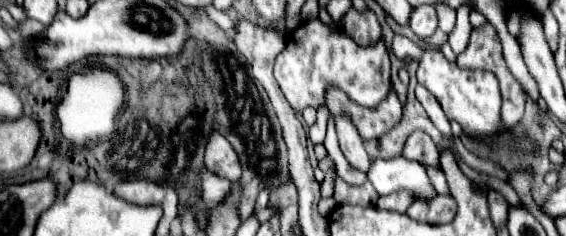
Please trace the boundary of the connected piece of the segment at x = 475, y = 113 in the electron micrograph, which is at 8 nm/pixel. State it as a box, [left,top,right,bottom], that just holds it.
[390,36,502,138]

